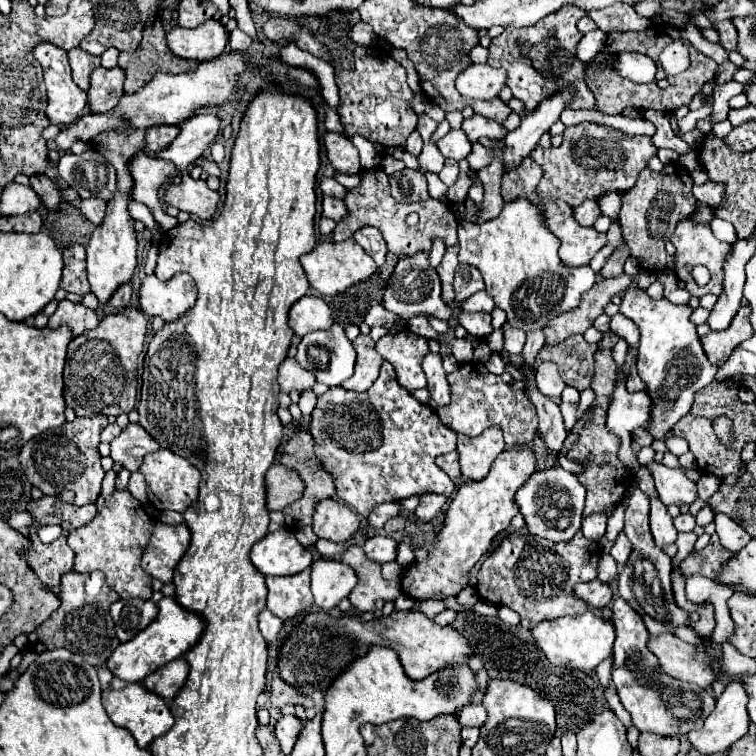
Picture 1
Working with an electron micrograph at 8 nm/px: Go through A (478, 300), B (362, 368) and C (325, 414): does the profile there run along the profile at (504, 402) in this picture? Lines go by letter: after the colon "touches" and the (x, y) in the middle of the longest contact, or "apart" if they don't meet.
A: apart
B: apart
C: touches (443, 423)

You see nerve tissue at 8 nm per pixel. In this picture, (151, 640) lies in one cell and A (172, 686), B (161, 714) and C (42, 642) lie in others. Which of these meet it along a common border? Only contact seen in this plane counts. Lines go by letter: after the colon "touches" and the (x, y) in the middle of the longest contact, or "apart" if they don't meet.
A: touches (160, 666)
B: touches (126, 680)
C: touches (111, 653)

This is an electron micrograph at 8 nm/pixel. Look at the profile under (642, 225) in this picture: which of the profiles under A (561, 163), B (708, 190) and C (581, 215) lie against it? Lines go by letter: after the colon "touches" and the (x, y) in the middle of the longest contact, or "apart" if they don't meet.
A: touches (635, 181)
B: touches (693, 193)
C: apart

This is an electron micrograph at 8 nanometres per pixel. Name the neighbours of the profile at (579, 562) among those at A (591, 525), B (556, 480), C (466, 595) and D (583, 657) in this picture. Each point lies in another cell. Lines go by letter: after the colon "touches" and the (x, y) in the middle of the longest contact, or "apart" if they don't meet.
A: touches (587, 538)
B: touches (552, 540)
C: touches (477, 593)
D: touches (571, 615)

